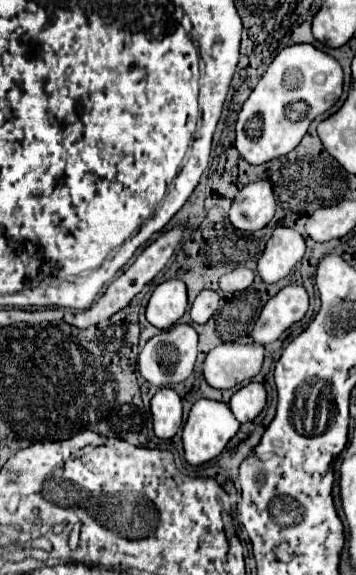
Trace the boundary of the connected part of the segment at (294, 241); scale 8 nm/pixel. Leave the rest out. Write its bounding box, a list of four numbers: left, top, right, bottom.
[257,227,305,283]

